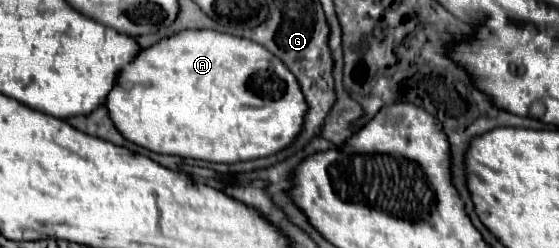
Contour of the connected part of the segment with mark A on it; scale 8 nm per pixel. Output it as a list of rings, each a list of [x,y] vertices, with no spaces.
[[[212,29],[180,31],[170,39],[142,49],[140,57],[126,65],[106,99],[118,131],[132,143],[154,153],[180,155],[212,163],[236,163],[270,157],[296,141],[304,127],[308,103],[294,73],[262,45],[218,33]]]

